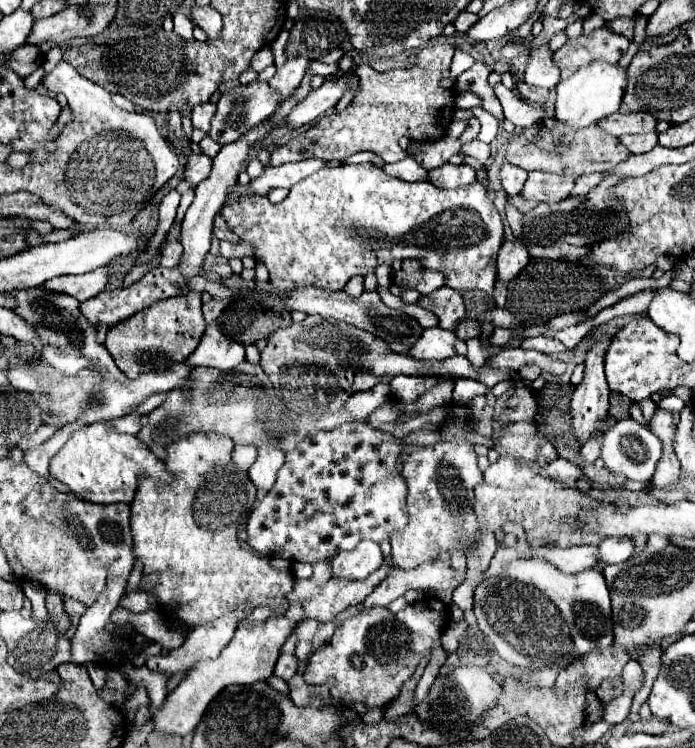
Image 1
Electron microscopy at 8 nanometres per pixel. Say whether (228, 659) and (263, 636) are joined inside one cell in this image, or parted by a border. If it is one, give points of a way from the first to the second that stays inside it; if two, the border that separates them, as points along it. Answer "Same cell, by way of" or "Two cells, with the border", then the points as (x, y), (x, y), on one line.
Same cell, by way of (249, 652)

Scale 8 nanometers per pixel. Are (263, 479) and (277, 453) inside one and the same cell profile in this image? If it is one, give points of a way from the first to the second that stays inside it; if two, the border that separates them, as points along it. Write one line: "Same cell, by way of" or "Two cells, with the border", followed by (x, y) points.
Same cell, by way of (265, 466)

